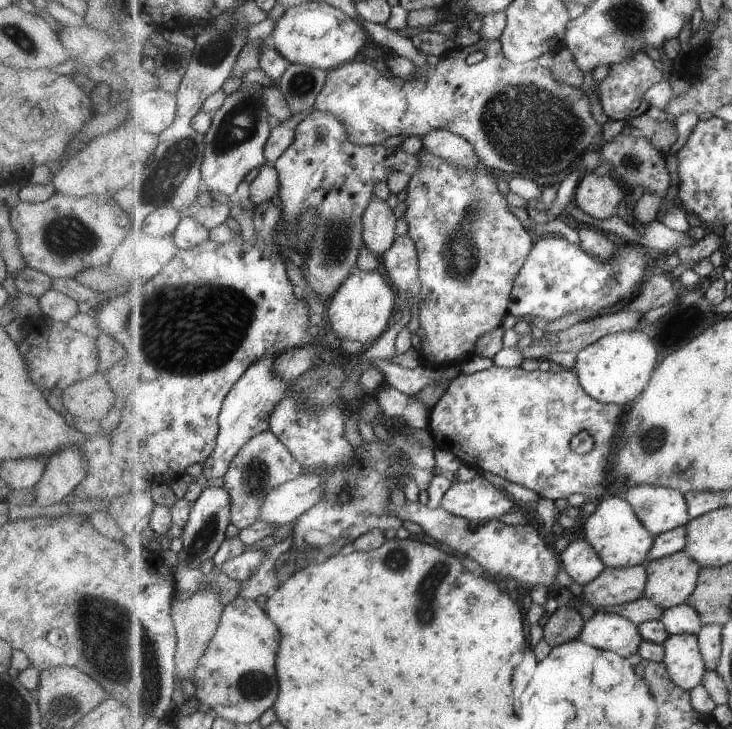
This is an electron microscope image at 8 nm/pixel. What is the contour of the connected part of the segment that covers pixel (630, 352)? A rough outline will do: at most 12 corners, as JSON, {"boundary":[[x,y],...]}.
{"boundary":[[645,330],[607,335],[573,370],[591,396],[625,406],[659,364]]}

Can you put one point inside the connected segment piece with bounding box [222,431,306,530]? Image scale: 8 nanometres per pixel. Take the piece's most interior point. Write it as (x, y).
(266, 463)

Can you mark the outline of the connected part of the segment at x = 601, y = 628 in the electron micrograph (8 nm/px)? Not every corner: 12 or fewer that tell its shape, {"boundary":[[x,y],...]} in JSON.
{"boundary":[[617,612],[596,613],[580,639],[623,657],[637,654],[639,625]]}

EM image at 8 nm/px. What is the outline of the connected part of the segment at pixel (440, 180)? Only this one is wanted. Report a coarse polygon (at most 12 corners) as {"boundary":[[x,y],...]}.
{"boundary":[[424,147],[382,260],[426,334],[464,363],[502,326],[533,236],[481,163]]}

